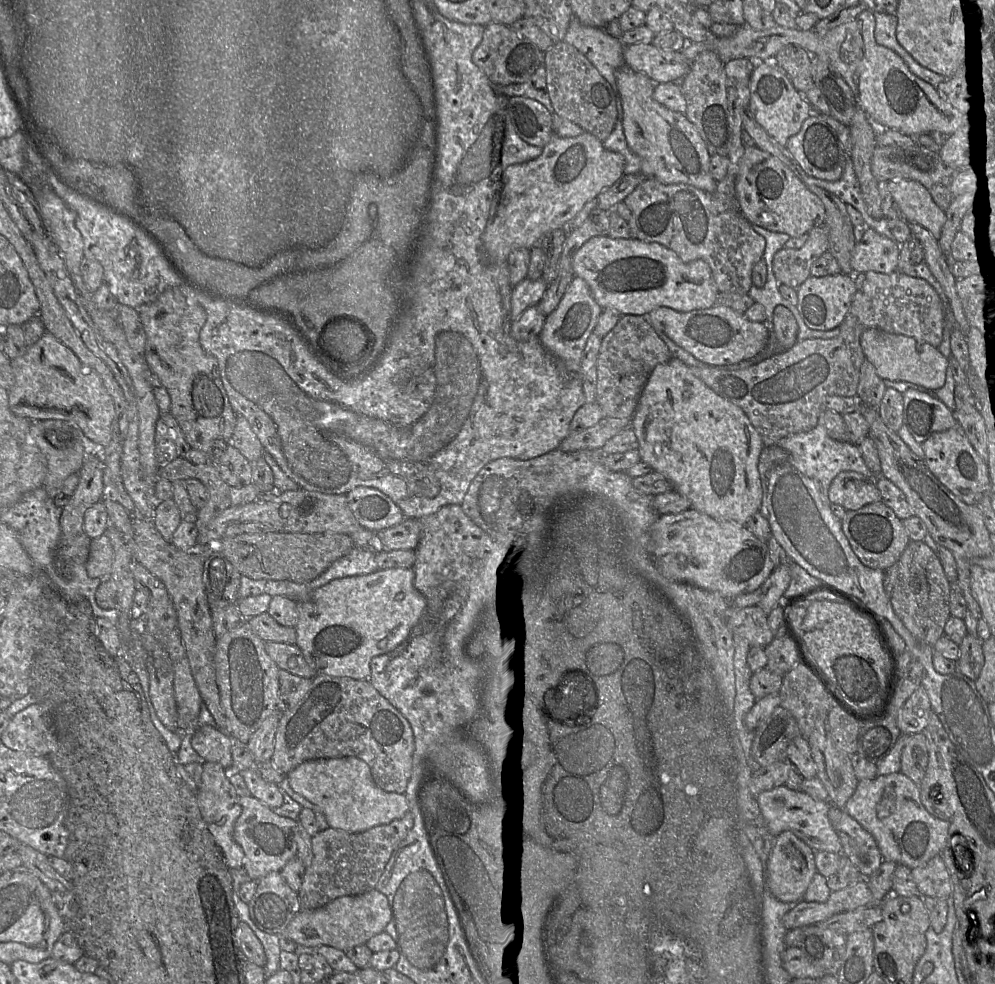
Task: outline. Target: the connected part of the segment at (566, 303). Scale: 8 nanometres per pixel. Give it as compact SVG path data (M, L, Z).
M574 276L556 309L545 317L539 339L545 349L564 364L569 373L579 373L587 339L594 331L602 310L585 280Z

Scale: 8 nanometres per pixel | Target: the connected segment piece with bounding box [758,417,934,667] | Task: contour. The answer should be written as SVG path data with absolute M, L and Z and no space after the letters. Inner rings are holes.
M820 417L817 426L812 430L782 438L776 445L789 452L787 461L784 463L773 463L768 455L769 448L764 446L758 462L758 471L763 488L760 512L769 522L772 536L774 536L782 546L790 560L800 565L811 576L858 597L878 616L889 621L896 633L905 641L906 650L911 653L912 658L917 659L921 664L920 656L924 654L926 655L928 665L933 667L933 646L920 644L916 641L901 620L896 616L890 603L890 598L884 590L884 570L871 569L860 562L843 533L841 520L831 511L828 489L832 480L840 472L854 471L867 478L876 479L866 466L861 456L859 446L832 439L828 435L824 424L820 422Z

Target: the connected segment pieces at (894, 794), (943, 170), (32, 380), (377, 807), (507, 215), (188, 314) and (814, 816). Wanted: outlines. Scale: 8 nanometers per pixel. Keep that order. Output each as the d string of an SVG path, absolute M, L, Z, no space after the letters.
M901 771L859 780L843 809L874 837L883 860L895 862L897 865L904 865L911 869L923 867L930 859L940 855L947 845L949 823L932 816L925 809L921 803L919 785Z
M920 144L909 148L876 146L871 160L871 171L877 181L906 179L919 182L928 190L936 205L944 212L954 199L951 183L955 177L955 169L947 166L938 153Z
M45 332L26 353L10 361L14 385L8 391L13 414L30 421L60 420L75 424L97 450L106 448L113 437L116 417L112 397L100 376L83 365L75 353L51 333Z
M354 756L308 760L291 770L287 778L294 791L321 808L332 828L351 833L363 832L374 826L388 824L395 819L402 818L409 811L405 794L387 792L378 787L372 778L368 764Z
M585 131L576 137L561 137L553 133L537 158L513 164L503 173L502 185L490 206L486 227L481 236L485 257L492 263L506 262L510 253L519 248L531 249L549 233L567 228L584 205L624 175L624 157L604 147L603 141Z
M172 287L172 289L163 292L154 302L142 305L135 308L139 314L140 321L143 325L145 335L146 335L146 345L143 352L144 359L149 366L151 372L158 380L159 385L164 387L168 392L171 400L171 405L169 409L169 414L174 417L179 428L181 429L187 444L194 450L199 450L209 456L209 462L211 460L212 452L215 448L224 448L228 443L230 443L230 438L234 432L237 414L233 411L231 404L228 399L228 395L223 387L219 371L217 360L210 354L206 353L199 342L199 335L202 327L204 326L207 318L205 309L197 303L187 303L185 297L179 291L179 287Z
M785 785L758 794L757 802L768 831L777 837L783 831L791 831L815 852L828 851L842 854L842 845L833 828L828 811L830 803L814 799L801 790L792 790Z

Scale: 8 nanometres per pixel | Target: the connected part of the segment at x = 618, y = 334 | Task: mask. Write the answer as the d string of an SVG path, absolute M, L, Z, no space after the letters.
M648 315L620 316L615 327L601 338L596 364L596 402L603 417L631 420L639 397L653 369L668 362L672 354L648 321Z

